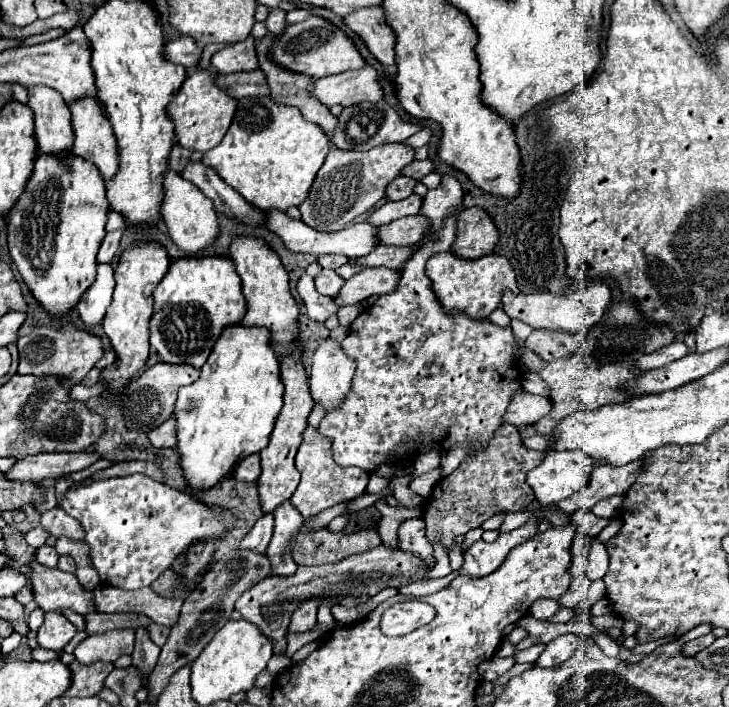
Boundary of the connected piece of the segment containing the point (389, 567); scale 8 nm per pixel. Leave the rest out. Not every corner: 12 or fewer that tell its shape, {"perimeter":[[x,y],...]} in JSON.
{"perimeter":[[386,545],[336,565],[266,577],[234,605],[286,649],[290,615],[320,595],[376,595],[430,571]]}

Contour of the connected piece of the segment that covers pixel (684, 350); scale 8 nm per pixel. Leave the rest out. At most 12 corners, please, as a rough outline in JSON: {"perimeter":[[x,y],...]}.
{"perimeter":[[682,341],[638,359],[638,367],[658,369],[690,353]]}

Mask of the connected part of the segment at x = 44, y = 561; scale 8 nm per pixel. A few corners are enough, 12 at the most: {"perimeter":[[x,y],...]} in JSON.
{"perimeter":[[50,545],[36,549],[40,565],[56,567],[58,553]]}

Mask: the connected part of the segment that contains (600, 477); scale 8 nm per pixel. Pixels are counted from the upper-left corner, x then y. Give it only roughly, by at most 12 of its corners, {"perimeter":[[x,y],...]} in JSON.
{"perimeter":[[642,459],[598,465],[586,487],[556,503],[566,513],[590,511],[600,499],[624,495]]}

